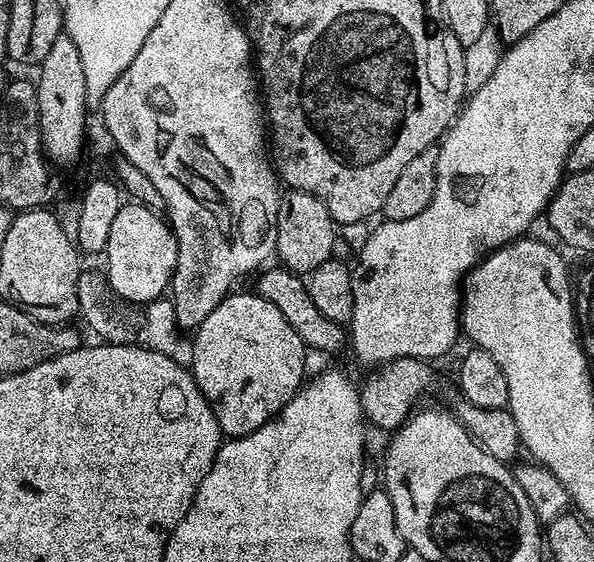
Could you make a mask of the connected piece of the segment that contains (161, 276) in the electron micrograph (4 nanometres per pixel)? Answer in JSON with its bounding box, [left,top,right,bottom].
[103,203,176,307]

